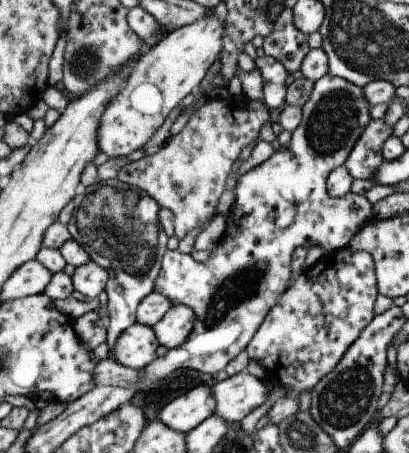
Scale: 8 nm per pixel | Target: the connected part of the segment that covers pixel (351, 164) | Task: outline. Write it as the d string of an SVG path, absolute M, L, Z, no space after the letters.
M381 118L369 120L343 163L353 179L371 179L373 172L383 160L383 142L392 131L392 127Z

